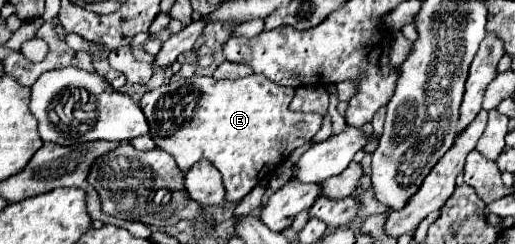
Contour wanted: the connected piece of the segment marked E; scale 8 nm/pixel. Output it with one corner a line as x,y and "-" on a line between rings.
249,75
237,81
213,79
213,77
189,77
177,79
169,85
161,85
147,91
141,99
141,109
149,121
151,137
155,145
171,153
183,173
199,159
209,159
223,175
225,199
239,203
257,183
261,183
271,171
275,171
287,157
301,145
309,143
322,125
322,117
315,113
301,113
289,109
295,97
293,87
281,87
263,75

